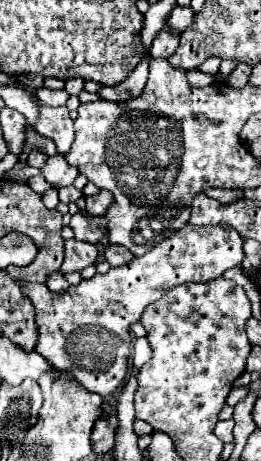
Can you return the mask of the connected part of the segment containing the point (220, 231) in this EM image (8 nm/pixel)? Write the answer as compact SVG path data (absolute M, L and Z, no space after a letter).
M184 226L174 236L162 240L152 250L148 250L144 256L136 256L130 266L118 266L110 268L106 274L96 274L90 280L82 280L78 286L72 286L68 292L54 294L46 288L46 284L36 282L20 282L22 292L30 302L34 304L34 318L38 326L38 342L36 350L42 354L50 366L54 366L60 372L72 374L80 386L84 386L88 392L96 392L100 396L110 396L126 378L126 362L130 356L132 346L132 334L130 324L138 322L142 312L148 304L158 302L168 290L174 286L186 284L186 282L208 282L218 276L222 276L226 270L240 266L244 258L242 250L242 238L240 234L230 226Z

